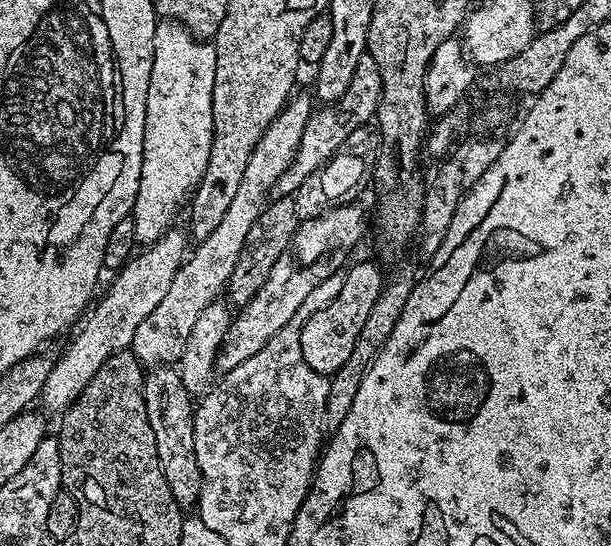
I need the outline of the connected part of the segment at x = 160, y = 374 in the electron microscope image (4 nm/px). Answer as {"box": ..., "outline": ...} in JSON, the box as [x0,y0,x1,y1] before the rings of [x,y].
{"box":[143,365,202,509],"outline":[[[170,365],[151,368],[143,376],[145,409],[148,412],[149,425],[156,438],[156,453],[163,470],[164,479],[172,491],[178,506],[183,509],[193,508],[202,492],[202,474],[196,459],[194,431],[194,403],[177,368]]]}

